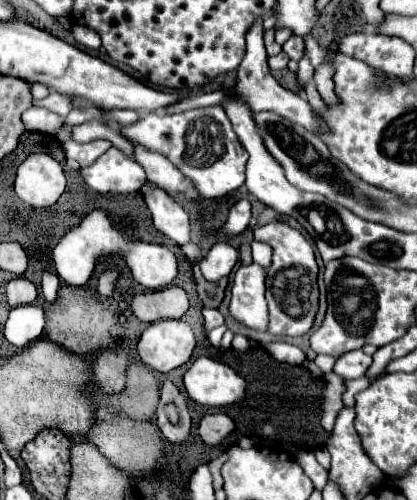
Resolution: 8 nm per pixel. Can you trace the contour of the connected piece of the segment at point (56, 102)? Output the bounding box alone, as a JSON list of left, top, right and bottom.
[33,92,71,116]

